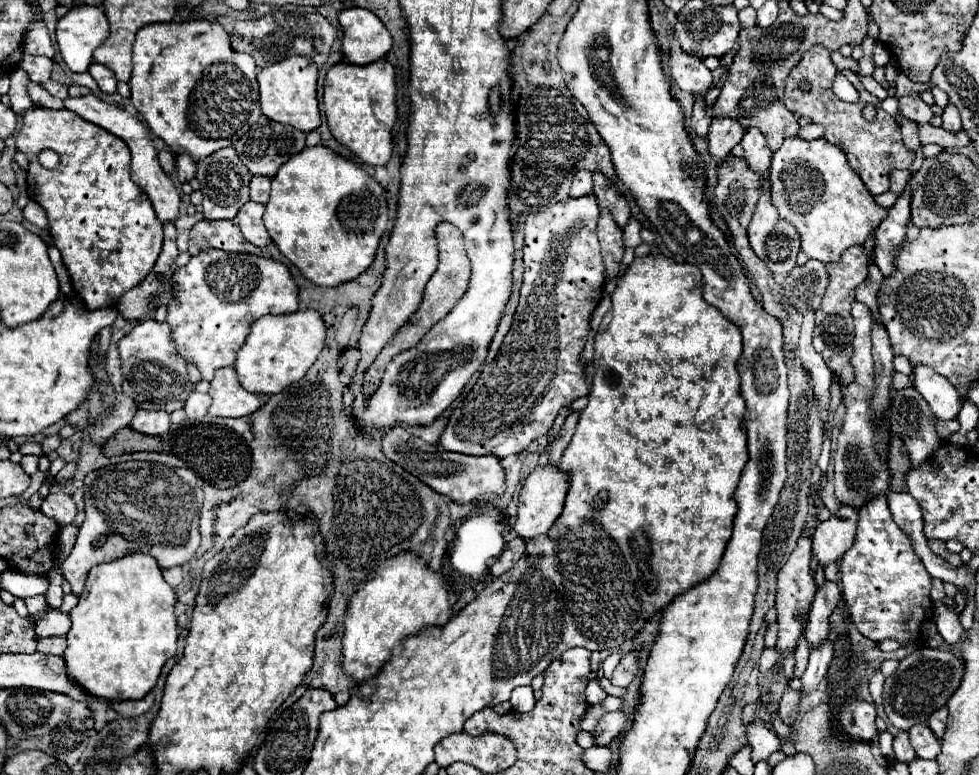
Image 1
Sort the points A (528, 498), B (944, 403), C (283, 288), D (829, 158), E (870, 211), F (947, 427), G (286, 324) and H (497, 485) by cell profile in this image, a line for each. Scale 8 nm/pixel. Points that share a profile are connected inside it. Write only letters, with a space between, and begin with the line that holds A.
A
B
C
D E
F
G
H

